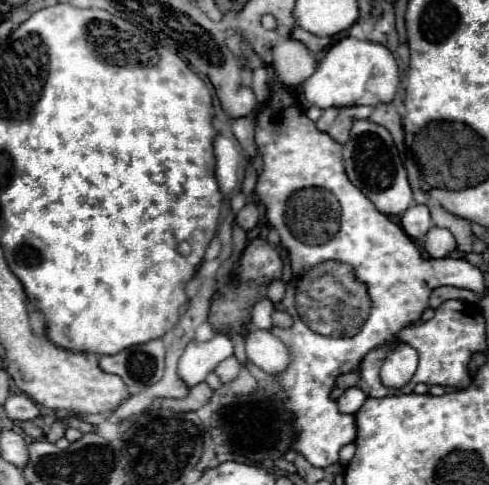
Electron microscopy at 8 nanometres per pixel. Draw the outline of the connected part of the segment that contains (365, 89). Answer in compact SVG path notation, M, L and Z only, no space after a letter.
M343 38L335 42L321 64L317 66L315 74L305 82L305 98L309 104L319 108L349 108L359 104L375 106L379 102L391 102L399 90L399 70L395 64L393 54L375 42L357 40L357 38Z

